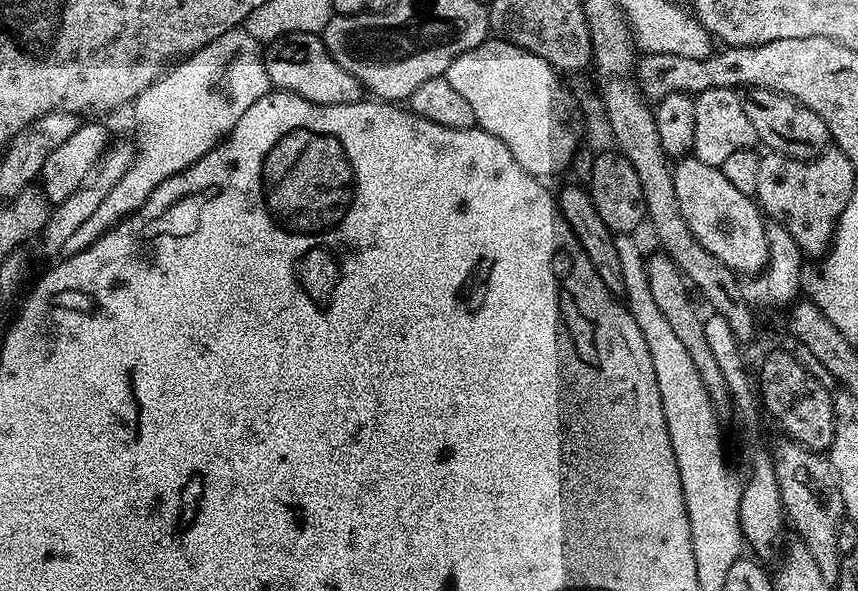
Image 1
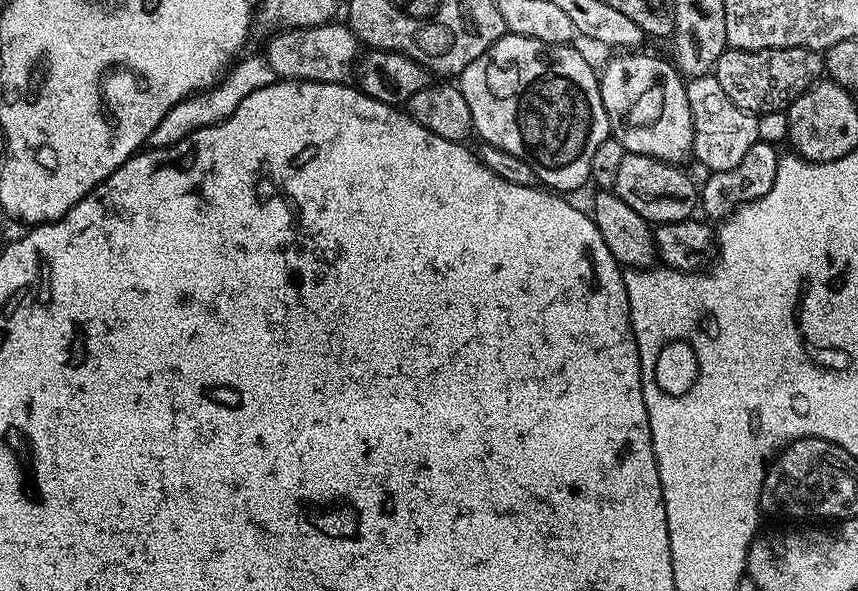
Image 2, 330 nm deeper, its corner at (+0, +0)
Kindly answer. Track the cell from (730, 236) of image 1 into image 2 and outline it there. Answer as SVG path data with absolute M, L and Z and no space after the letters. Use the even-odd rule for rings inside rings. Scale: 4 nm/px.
M640 54L613 55L616 57L598 72L611 139L617 140L625 153L675 161L676 152L692 151L694 126L685 77L671 59L636 55Z

